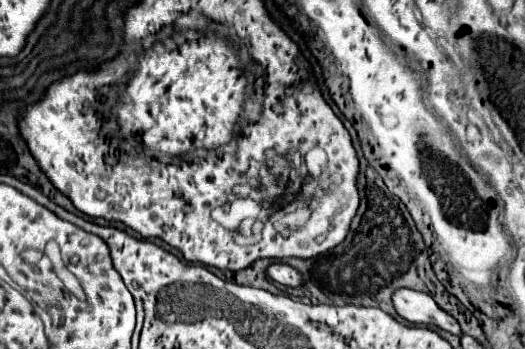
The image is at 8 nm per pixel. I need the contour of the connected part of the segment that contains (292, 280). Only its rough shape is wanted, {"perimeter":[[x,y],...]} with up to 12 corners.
{"perimeter":[[272,264],[268,276],[284,286],[304,284],[296,268],[284,264]]}

